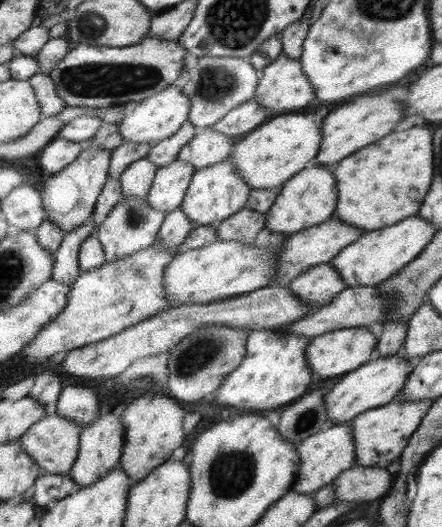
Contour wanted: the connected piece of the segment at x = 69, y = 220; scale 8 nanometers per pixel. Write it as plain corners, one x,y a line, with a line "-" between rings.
95,137
84,145
75,161
60,172
53,173
45,182
40,194
46,220
37,227
36,237
40,245
51,254
54,254
57,247
62,244
65,232
79,228
83,222
92,217
97,198
108,179
110,158
111,151
103,149
99,145
98,137

